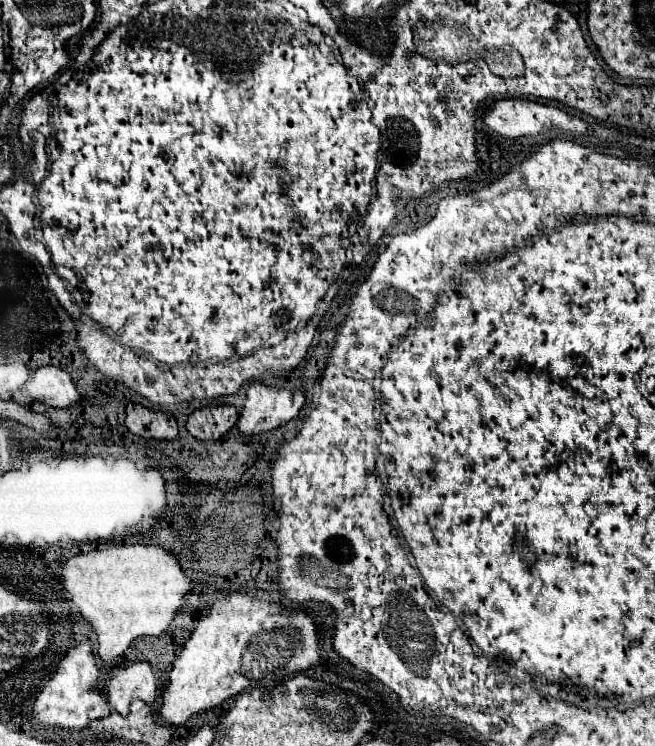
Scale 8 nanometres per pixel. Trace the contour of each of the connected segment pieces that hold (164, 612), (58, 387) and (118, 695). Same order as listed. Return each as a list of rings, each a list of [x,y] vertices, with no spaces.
[[[68,542],[66,548],[70,560],[64,564],[62,570],[64,592],[68,594],[68,598],[72,598],[78,612],[92,624],[92,630],[98,634],[98,656],[104,662],[120,658],[128,650],[130,642],[134,642],[140,636],[162,636],[162,632],[168,632],[172,620],[176,618],[180,606],[186,602],[194,586],[192,578],[188,578],[186,572],[182,570],[180,560],[170,550],[158,544],[114,546],[82,556],[74,556],[74,544]]]
[[[56,366],[38,368],[22,390],[26,390],[28,398],[54,408],[68,408],[82,402],[82,394],[78,392],[72,376]]]
[[[136,662],[128,668],[118,670],[116,674],[120,676],[112,676],[114,688],[110,688],[108,692],[108,700],[112,710],[120,712],[120,714],[128,714],[128,704],[132,698],[140,698],[144,702],[154,702],[156,700],[156,692],[158,692],[158,678],[152,672],[152,666],[148,662]]]

